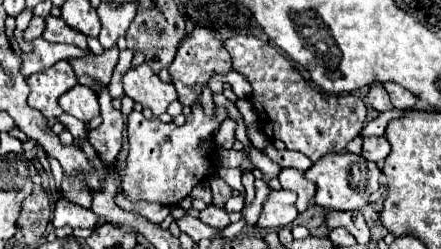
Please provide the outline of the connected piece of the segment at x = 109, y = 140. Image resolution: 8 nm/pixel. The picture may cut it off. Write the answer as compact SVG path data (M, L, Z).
M95 82L101 90L97 92L99 104L101 104L101 126L89 132L89 142L97 150L97 156L103 162L113 162L121 150L123 144L123 116L119 110L111 106L111 96L107 86L101 82Z

